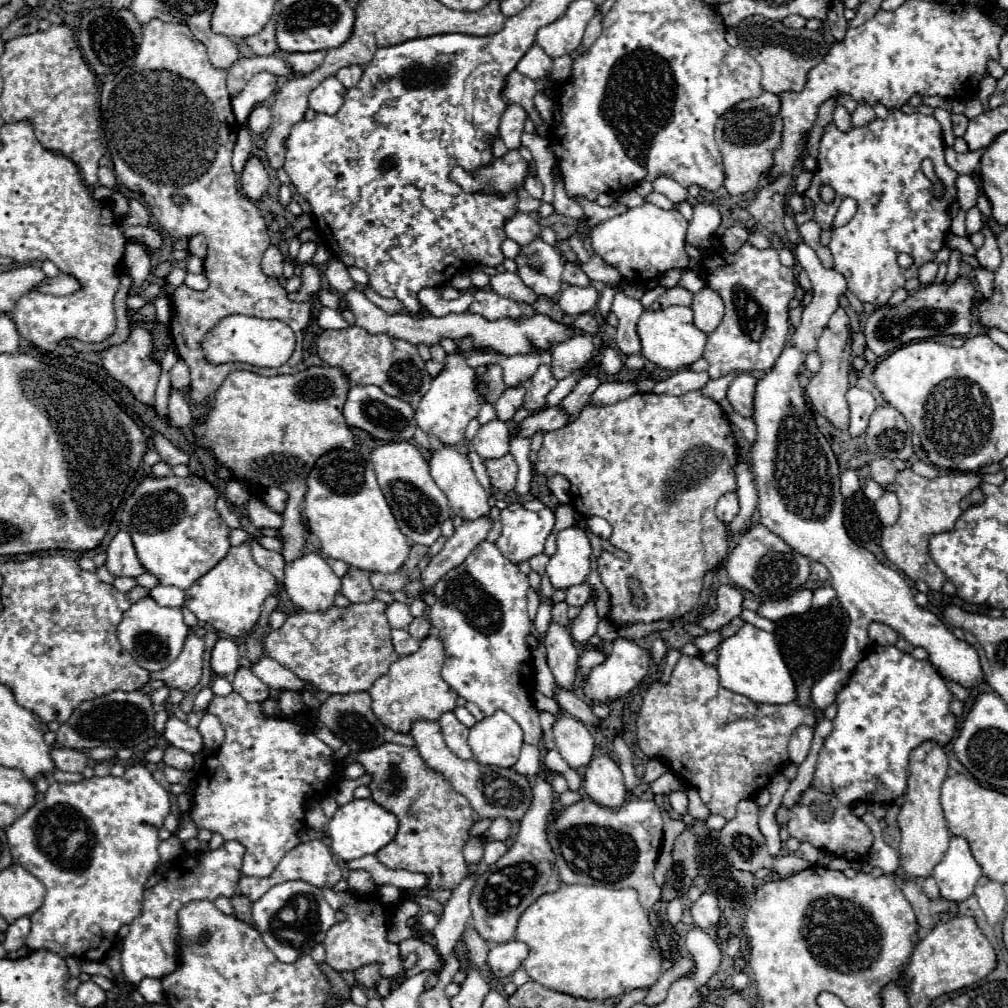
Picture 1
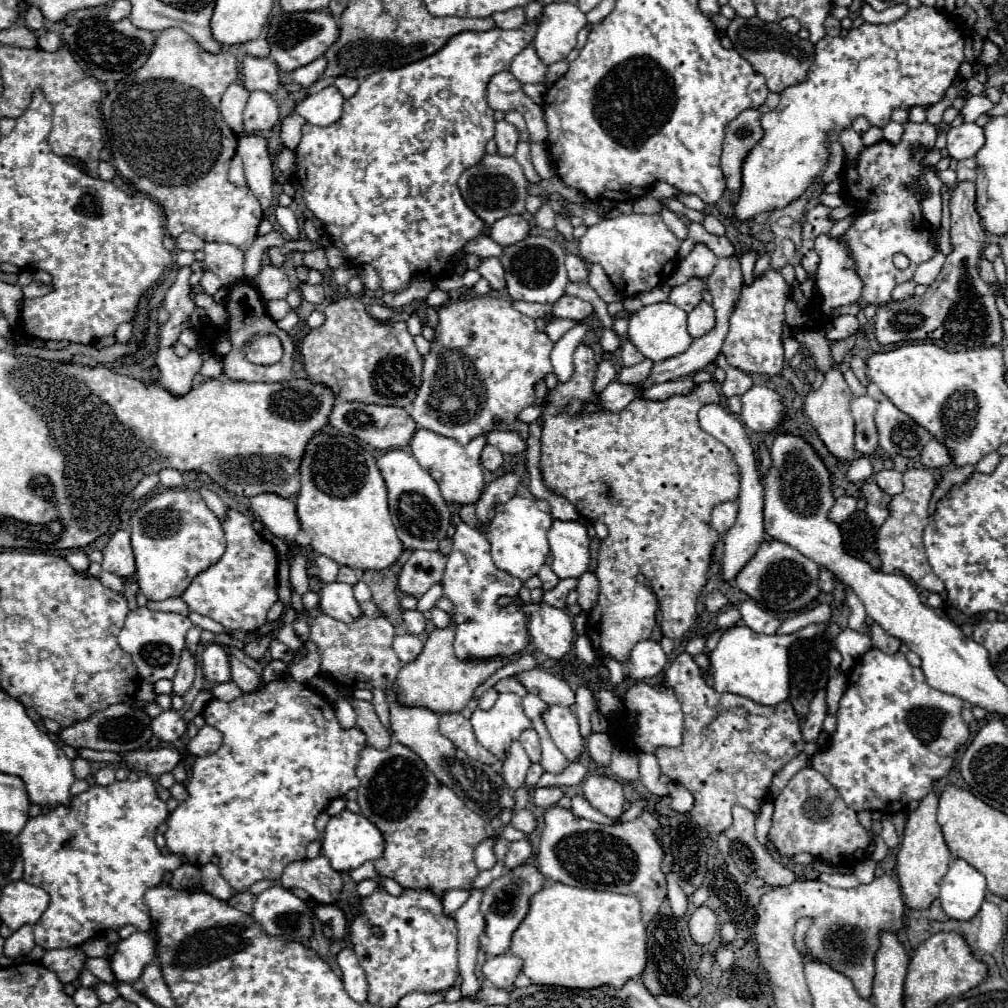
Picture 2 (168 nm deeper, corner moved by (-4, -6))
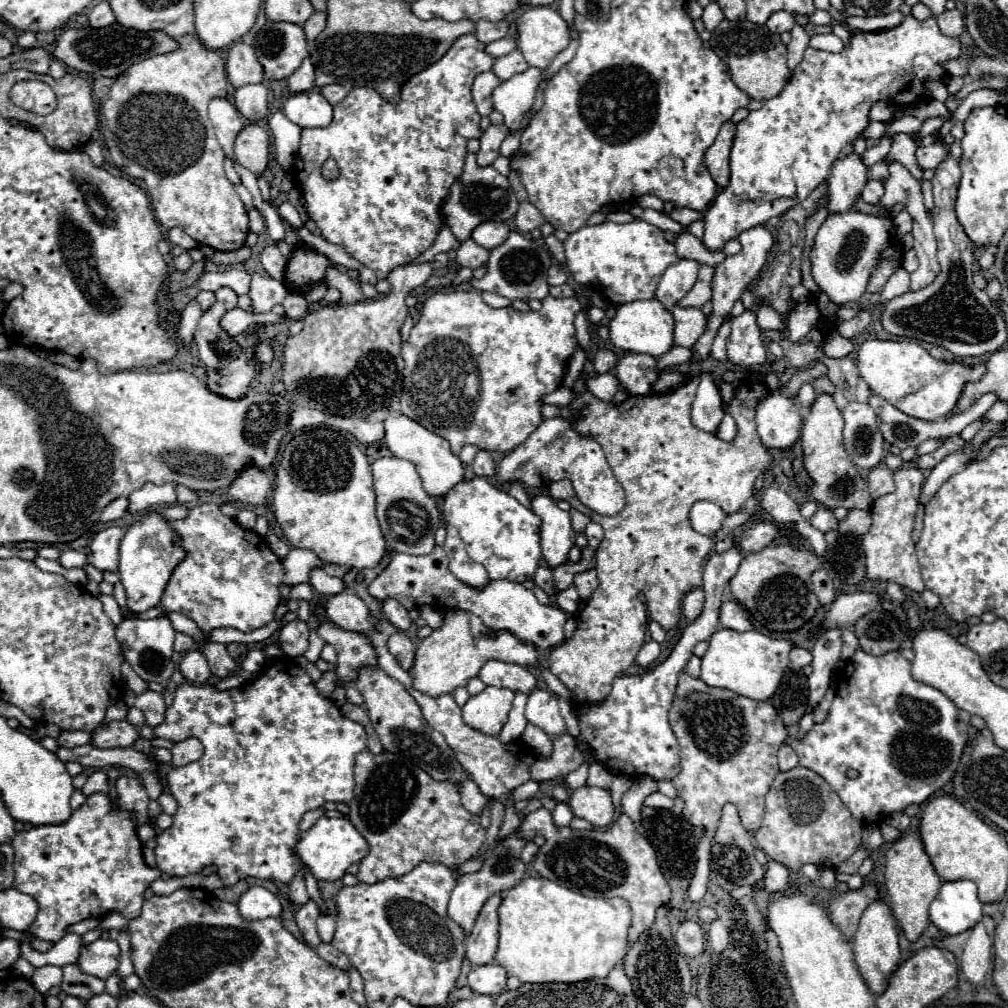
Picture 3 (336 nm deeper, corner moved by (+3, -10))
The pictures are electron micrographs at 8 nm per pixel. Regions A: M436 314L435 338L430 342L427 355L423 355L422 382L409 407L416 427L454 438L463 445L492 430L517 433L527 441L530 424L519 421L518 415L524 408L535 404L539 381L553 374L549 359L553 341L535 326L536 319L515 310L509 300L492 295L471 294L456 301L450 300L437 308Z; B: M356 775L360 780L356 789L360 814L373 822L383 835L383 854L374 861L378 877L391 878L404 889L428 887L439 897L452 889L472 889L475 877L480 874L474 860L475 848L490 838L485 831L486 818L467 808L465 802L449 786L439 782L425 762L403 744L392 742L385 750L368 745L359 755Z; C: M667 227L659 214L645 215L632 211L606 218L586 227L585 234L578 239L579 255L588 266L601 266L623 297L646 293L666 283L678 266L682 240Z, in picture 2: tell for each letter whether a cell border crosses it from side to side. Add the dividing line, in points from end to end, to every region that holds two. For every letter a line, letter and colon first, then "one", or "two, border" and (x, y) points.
A: one
B: one
C: one

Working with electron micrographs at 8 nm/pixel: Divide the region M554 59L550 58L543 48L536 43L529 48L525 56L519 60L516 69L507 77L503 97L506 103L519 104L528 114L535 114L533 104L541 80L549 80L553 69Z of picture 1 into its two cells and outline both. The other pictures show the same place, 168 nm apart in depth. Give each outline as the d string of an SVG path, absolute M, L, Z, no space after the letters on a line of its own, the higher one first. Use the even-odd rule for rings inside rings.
M534 43L525 53L525 56L519 60L516 69L531 80L542 83L543 78L546 78L546 81L549 80L553 62L554 59L550 58L543 48Z
M517 69L507 77L503 97L506 103L519 104L528 114L535 114L536 108L533 104L534 96L540 88L539 82L531 80L524 74L520 74Z

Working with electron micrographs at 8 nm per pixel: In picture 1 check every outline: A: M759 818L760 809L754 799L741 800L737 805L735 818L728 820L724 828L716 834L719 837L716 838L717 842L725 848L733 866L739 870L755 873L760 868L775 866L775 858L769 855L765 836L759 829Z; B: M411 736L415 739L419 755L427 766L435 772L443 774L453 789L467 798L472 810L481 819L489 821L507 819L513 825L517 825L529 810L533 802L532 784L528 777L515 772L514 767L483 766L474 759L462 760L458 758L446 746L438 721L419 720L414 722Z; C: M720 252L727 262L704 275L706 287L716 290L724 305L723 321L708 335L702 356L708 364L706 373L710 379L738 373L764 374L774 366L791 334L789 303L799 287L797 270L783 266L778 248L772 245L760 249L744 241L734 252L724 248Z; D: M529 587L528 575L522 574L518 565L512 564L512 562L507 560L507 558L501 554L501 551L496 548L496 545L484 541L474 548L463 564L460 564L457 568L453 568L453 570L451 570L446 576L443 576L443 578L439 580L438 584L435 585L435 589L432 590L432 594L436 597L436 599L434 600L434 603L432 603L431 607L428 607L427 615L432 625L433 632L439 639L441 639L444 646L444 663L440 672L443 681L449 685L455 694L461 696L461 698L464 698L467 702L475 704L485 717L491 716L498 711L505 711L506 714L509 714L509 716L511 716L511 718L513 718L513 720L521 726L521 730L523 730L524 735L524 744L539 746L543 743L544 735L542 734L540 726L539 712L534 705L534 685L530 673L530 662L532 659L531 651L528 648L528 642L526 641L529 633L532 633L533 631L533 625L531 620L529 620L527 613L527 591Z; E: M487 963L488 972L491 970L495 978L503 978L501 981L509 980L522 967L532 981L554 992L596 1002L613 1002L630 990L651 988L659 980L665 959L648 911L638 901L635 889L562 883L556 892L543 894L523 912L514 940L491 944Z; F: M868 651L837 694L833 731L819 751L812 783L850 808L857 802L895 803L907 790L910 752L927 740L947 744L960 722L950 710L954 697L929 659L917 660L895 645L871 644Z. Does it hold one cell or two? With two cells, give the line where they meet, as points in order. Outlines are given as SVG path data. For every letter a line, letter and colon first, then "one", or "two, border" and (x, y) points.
A: one
B: one
C: one
D: one
E: two, border (515, 939), (522, 941), (528, 948), (528, 953), (521, 964), (522, 966)
F: one

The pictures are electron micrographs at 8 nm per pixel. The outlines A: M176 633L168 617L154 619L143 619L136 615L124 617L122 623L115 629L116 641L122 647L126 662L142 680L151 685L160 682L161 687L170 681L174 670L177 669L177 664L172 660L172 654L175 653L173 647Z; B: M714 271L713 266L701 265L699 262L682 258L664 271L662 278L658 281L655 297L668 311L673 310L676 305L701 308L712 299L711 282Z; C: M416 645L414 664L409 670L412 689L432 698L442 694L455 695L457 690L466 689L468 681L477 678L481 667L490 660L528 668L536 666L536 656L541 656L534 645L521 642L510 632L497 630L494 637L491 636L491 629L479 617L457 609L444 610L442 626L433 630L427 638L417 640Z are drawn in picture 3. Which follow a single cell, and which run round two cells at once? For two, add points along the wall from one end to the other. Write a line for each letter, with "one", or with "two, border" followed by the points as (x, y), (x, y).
A: one
B: two, border (701, 265), (695, 282), (677, 304)
C: one

